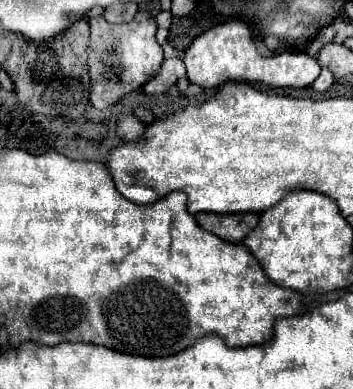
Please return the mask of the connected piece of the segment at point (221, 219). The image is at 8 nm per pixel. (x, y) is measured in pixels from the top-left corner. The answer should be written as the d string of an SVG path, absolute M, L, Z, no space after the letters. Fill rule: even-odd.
M196 214L196 222L218 238L240 244L244 236L258 224L256 214Z

